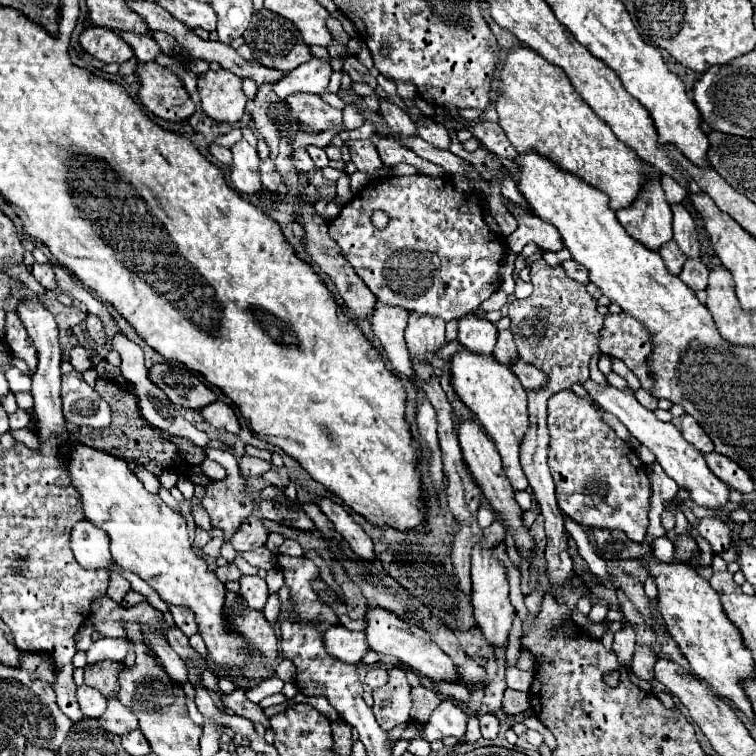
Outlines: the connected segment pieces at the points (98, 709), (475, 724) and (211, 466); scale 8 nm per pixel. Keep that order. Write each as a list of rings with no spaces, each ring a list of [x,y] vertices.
[[[80,686],[78,688],[78,704],[80,704],[82,714],[86,718],[98,718],[100,714],[104,714],[106,702],[108,700],[98,690],[94,690],[90,686]]]
[[[471,717],[467,723],[467,731],[465,739],[469,742],[474,742],[481,737],[479,719]]]
[[[205,458],[201,464],[202,471],[209,479],[222,480],[226,476],[225,469],[217,462]]]

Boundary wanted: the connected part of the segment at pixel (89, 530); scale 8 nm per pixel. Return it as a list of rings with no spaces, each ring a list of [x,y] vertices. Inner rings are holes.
[[[80,520],[72,532],[70,532],[70,548],[76,556],[76,560],[84,566],[84,568],[106,568],[110,570],[110,566],[116,566],[114,560],[110,558],[110,550],[108,550],[108,534],[100,528],[96,528],[94,524]]]

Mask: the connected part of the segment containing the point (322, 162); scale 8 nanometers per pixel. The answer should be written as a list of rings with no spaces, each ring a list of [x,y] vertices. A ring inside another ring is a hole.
[[[308,144],[308,146],[306,146],[306,150],[308,150],[308,154],[310,154],[310,158],[314,160],[314,164],[316,164],[318,168],[326,168],[326,166],[328,166],[328,156],[326,156],[326,152],[324,152],[324,148],[320,148],[320,146],[312,146],[312,144]]]

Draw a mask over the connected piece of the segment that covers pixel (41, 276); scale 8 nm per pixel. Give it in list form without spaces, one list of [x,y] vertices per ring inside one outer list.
[[[34,264],[32,266],[32,274],[34,274],[34,278],[46,288],[46,290],[50,290],[50,292],[54,292],[58,286],[56,286],[56,280],[54,280],[54,272],[52,272],[52,268],[48,266],[48,264]]]

